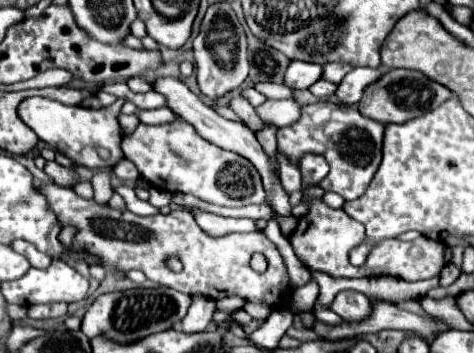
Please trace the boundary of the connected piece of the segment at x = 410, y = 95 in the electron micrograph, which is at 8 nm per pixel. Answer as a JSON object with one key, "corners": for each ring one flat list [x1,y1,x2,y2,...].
{"corners":[[390,69,384,73,384,79,380,79,380,83,372,83,372,87,364,91,364,99,358,103,358,111,380,123,406,123,410,119,424,115,426,111,436,109,440,103,444,103,450,97,452,91,448,91,448,87,428,79,420,71]]}

